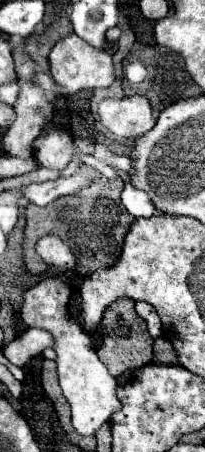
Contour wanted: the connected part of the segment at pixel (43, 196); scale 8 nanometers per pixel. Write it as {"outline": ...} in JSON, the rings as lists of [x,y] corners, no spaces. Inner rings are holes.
{"outline":[[[73,175],[71,179],[55,179],[55,181],[45,181],[45,183],[33,183],[33,185],[23,187],[21,195],[39,207],[45,207],[45,205],[53,203],[57,197],[75,193],[77,189],[85,187],[87,179],[89,179],[89,175],[85,175],[85,179],[77,179],[77,175]]]}

